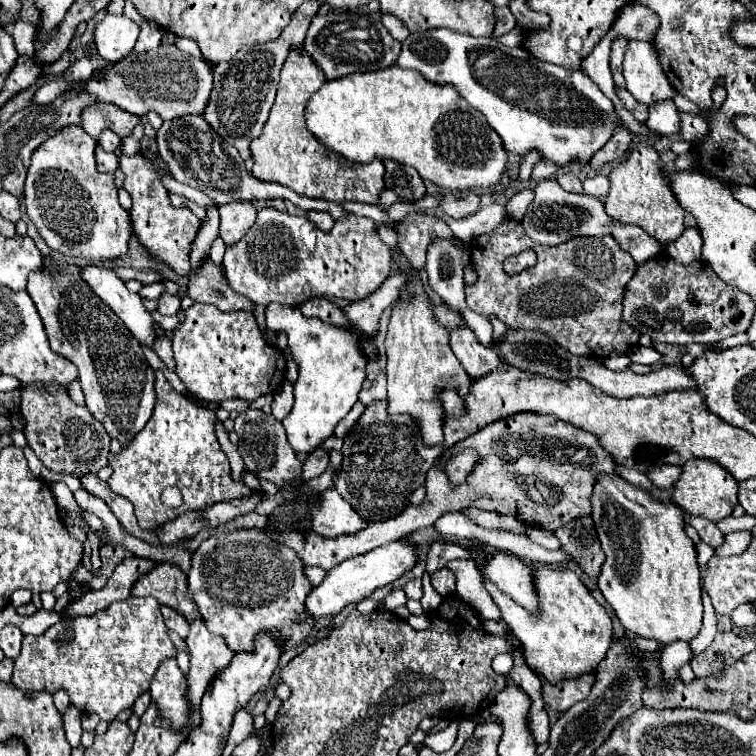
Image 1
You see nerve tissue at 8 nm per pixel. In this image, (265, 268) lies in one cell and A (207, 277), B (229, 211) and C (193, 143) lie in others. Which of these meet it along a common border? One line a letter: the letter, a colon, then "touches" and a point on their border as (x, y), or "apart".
A: touches (232, 288)
B: touches (246, 233)
C: touches (343, 217)

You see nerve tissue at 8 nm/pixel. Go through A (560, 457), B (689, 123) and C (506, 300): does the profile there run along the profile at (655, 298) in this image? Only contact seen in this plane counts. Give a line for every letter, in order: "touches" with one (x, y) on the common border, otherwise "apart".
A: apart
B: apart
C: touches (622, 304)

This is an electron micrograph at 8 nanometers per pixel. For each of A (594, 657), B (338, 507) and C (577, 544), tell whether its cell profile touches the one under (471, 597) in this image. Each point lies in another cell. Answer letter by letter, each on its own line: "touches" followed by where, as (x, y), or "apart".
A: touches (491, 597)
B: apart
C: apart

